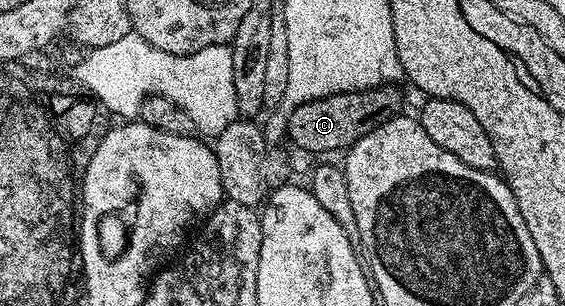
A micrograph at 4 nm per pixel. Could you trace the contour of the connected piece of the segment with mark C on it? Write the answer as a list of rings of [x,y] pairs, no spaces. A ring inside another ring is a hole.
[[[398,84],[378,85],[375,89],[338,93],[294,106],[287,117],[287,125],[285,121],[285,137],[291,140],[292,146],[304,148],[316,155],[335,153],[338,149],[346,151],[358,137],[369,135],[369,131],[381,127],[381,123],[404,112],[403,93],[399,88]]]

